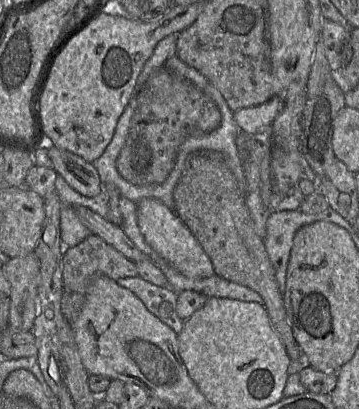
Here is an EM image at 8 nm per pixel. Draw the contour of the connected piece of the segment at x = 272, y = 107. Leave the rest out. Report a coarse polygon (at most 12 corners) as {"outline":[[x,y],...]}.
{"outline":[[282,96],[234,112],[246,134],[267,133],[284,104]]}

